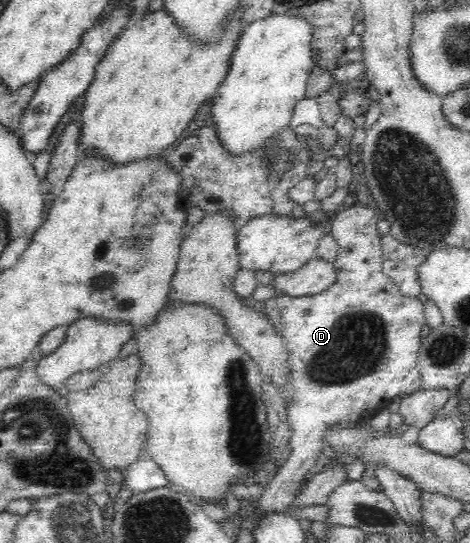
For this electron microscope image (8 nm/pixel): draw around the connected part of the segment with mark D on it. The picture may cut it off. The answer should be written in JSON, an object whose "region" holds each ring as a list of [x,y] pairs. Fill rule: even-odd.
{"region":[[[352,205],[348,209],[340,211],[331,221],[330,235],[335,240],[338,246],[337,259],[334,261],[334,269],[337,273],[337,279],[329,289],[322,291],[314,296],[303,297],[291,297],[287,294],[279,293],[275,299],[267,299],[265,301],[266,306],[264,312],[267,315],[267,319],[273,324],[276,334],[282,339],[284,343],[284,350],[288,355],[286,359],[286,374],[287,379],[283,383],[282,398],[284,399],[284,413],[286,413],[286,425],[290,429],[290,435],[286,439],[291,447],[291,454],[286,459],[286,462],[281,466],[275,466],[275,475],[273,479],[269,480],[269,483],[262,489],[261,496],[258,499],[259,511],[255,513],[257,515],[261,510],[273,510],[279,512],[285,512],[287,507],[294,501],[297,489],[304,484],[306,479],[314,471],[315,463],[317,460],[324,458],[323,447],[327,447],[327,438],[325,433],[329,433],[331,429],[351,429],[353,425],[358,425],[360,422],[375,417],[379,411],[388,408],[395,398],[408,397],[418,393],[422,390],[423,379],[421,378],[421,370],[419,370],[416,364],[418,349],[420,347],[421,330],[425,325],[426,319],[424,314],[424,306],[428,301],[425,294],[421,293],[418,296],[405,296],[400,291],[400,288],[394,283],[393,280],[387,278],[383,273],[383,257],[382,257],[382,241],[381,233],[377,229],[378,221],[380,218],[375,214],[375,211],[368,206]]]}

